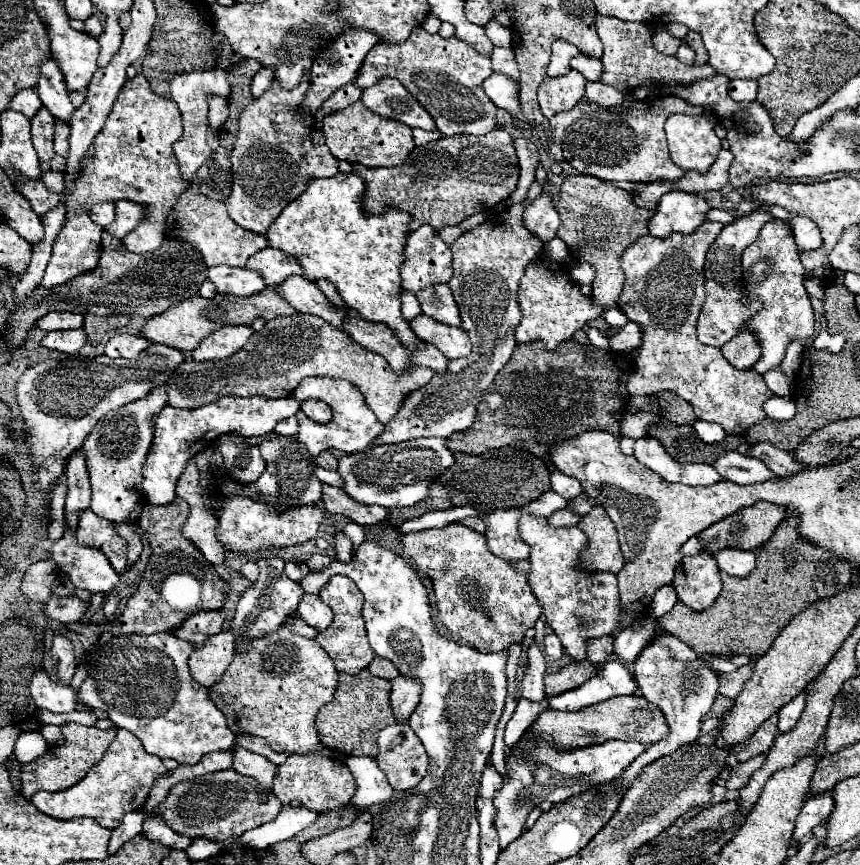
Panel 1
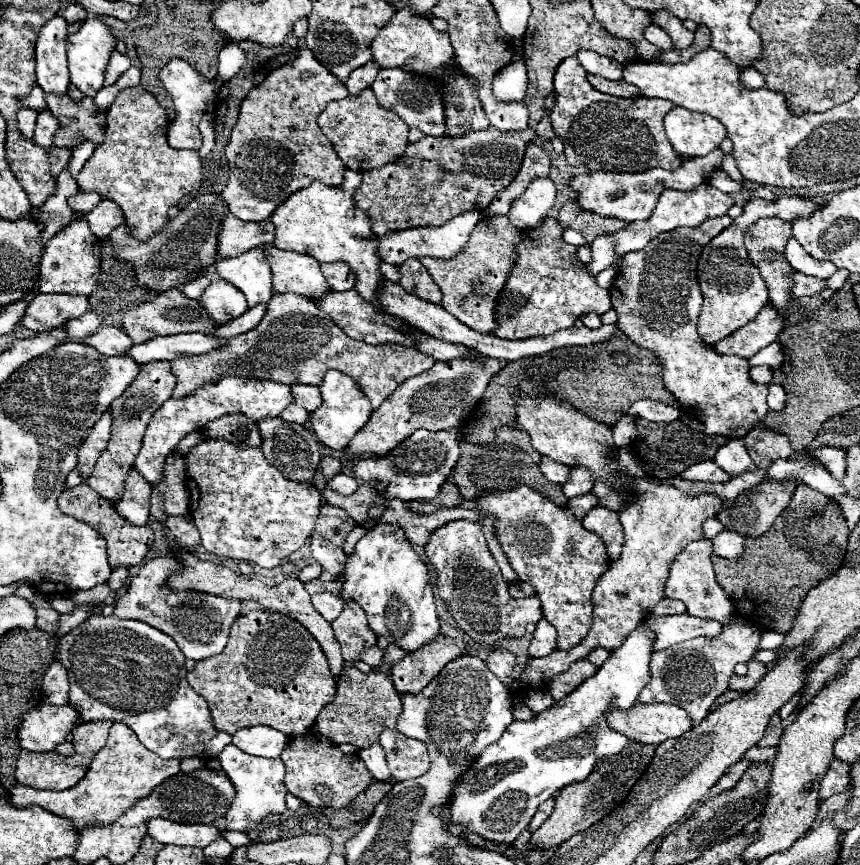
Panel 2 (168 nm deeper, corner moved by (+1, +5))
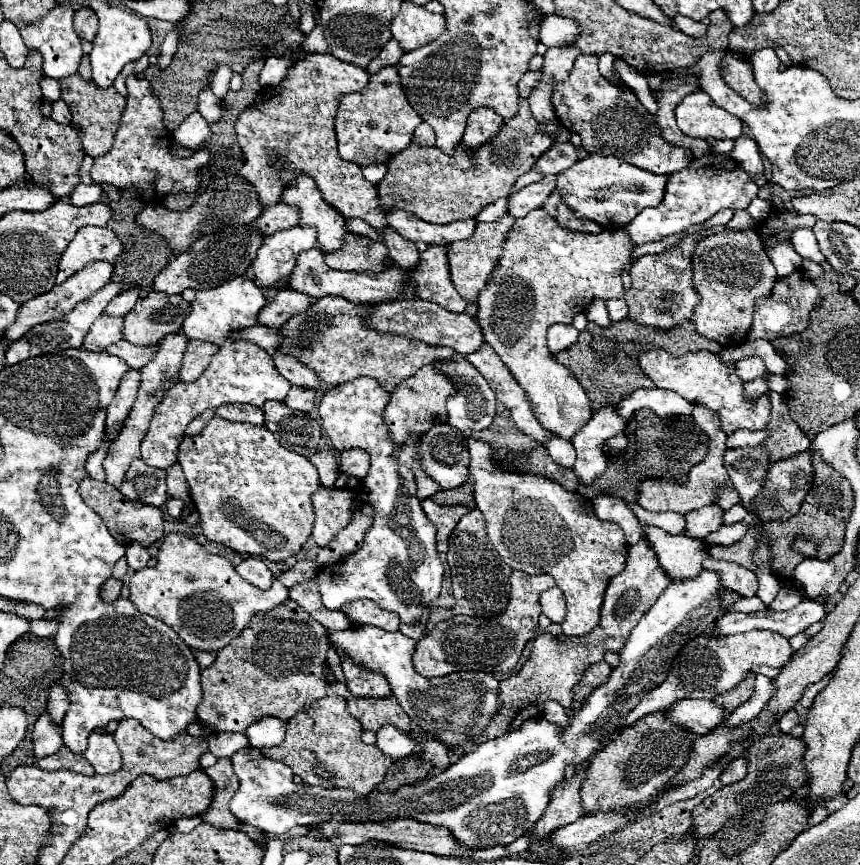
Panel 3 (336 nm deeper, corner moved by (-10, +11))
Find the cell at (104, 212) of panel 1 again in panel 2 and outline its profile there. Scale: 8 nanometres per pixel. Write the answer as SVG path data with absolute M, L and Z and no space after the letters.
M78 192L76 196L68 198L68 204L74 208L74 212L90 212L98 202L100 202L100 194L96 192Z

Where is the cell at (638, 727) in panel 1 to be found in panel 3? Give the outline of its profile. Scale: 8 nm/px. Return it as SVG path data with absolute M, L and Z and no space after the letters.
M677 700L665 712L673 724L699 736L723 722L723 708L713 700Z

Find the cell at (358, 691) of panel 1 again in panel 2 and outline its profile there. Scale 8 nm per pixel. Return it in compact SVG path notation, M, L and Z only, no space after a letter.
M346 666L338 682L336 698L334 702L322 708L322 712L316 718L316 728L322 736L334 740L336 744L348 742L358 748L368 748L378 740L380 730L396 726L400 712L402 712L402 702L388 674L378 670L364 674L354 666Z

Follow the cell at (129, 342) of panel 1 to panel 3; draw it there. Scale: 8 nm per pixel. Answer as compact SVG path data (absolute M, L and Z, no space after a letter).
M97 318L89 328L83 348L93 352L103 352L107 346L123 338L123 318Z

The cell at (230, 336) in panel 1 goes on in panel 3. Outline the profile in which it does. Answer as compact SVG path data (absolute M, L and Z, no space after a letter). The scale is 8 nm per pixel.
M291 288L279 290L275 298L267 300L265 308L257 316L257 324L267 326L267 328L279 328L283 322L287 322L293 314L299 314L311 306L313 298L307 298L305 294L299 294Z

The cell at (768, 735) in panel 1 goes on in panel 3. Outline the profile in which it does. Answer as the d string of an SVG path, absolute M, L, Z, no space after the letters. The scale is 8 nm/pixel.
M789 710L787 714L783 714L783 716L779 718L777 724L779 724L779 730L781 730L783 734L789 734L791 728L793 728L795 724L799 724L799 716L797 716L795 710Z

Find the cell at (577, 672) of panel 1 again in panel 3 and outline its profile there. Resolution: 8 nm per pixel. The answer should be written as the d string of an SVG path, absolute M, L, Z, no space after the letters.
M607 662L591 664L585 670L585 674L581 676L581 680L575 684L573 700L575 702L583 702L587 698L587 694L591 694L591 690L595 690L595 686L599 686L599 684L603 684L607 680L609 674L611 674L611 666Z

